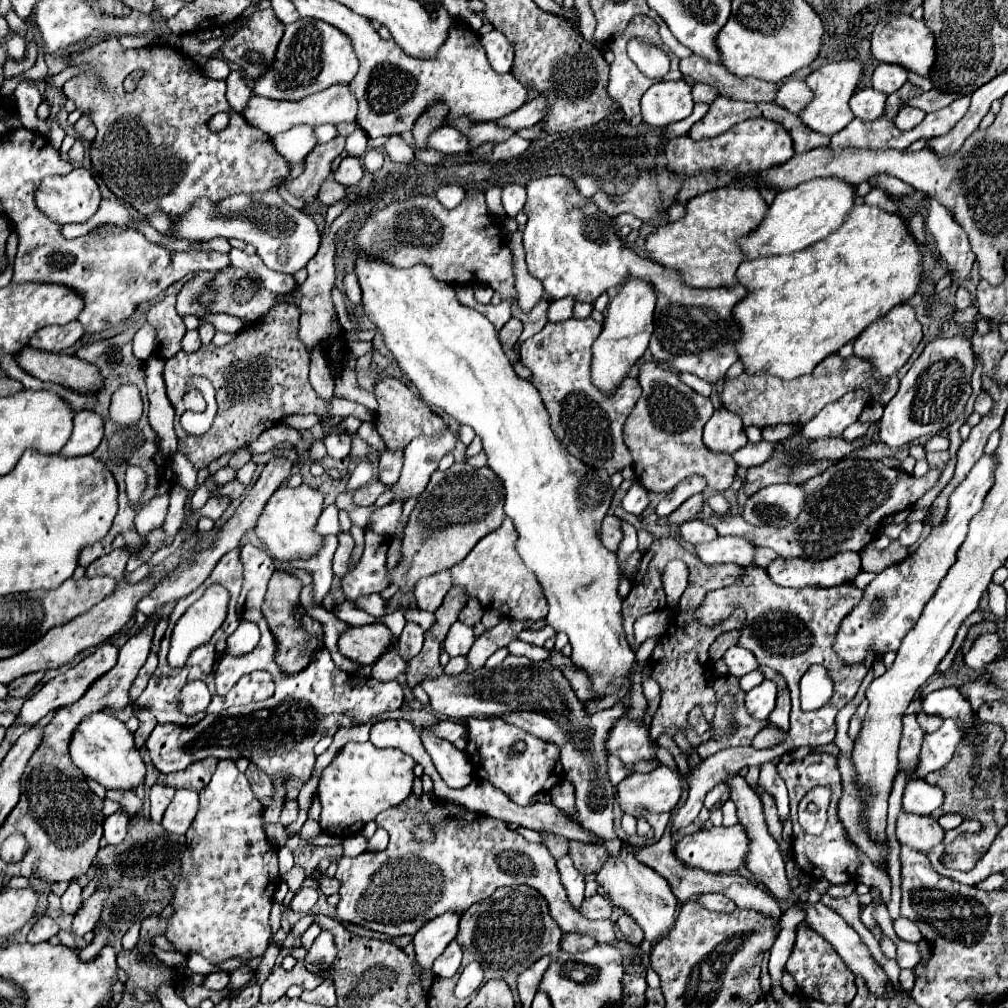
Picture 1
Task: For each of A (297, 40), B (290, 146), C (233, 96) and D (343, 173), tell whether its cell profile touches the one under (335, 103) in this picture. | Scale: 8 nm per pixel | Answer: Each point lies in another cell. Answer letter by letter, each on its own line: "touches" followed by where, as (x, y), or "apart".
A: touches (301, 98)
B: touches (292, 127)
C: touches (247, 104)
D: apart

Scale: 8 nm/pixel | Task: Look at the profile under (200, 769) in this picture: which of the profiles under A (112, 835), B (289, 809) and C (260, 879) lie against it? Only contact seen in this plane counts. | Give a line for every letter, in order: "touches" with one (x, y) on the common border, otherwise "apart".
A: apart
B: apart
C: touches (210, 779)

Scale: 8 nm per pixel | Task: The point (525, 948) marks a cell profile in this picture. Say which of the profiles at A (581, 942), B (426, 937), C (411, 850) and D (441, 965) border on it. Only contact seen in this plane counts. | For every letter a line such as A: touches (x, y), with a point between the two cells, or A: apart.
A: touches (560, 941)
B: touches (458, 927)
C: touches (546, 902)
D: touches (461, 950)

